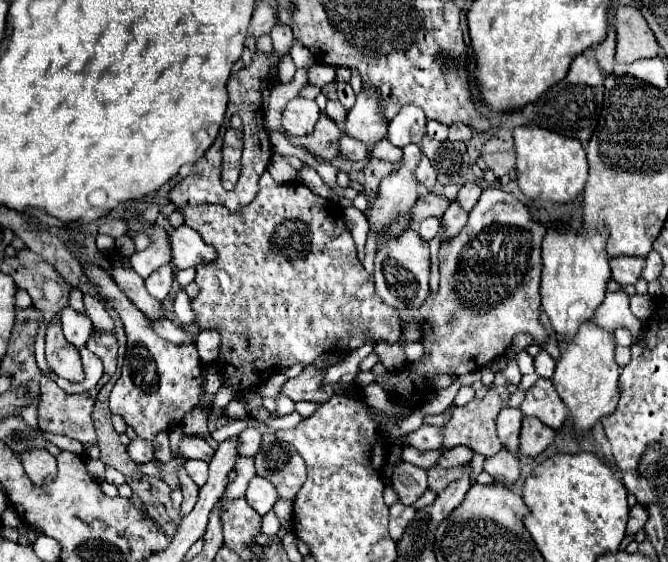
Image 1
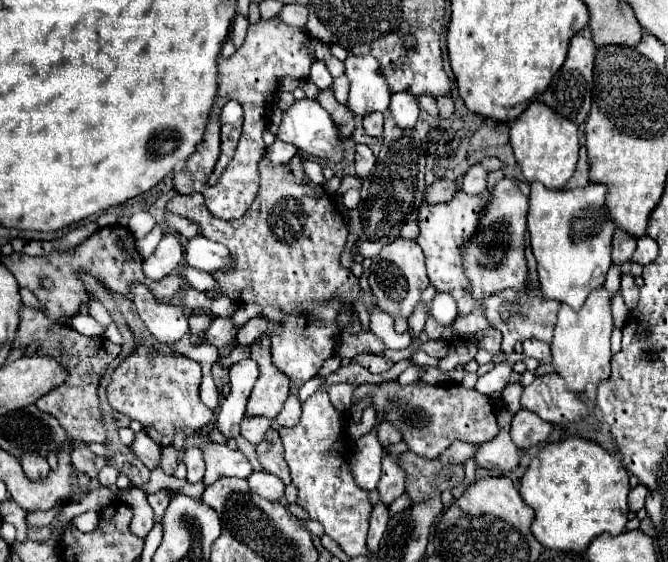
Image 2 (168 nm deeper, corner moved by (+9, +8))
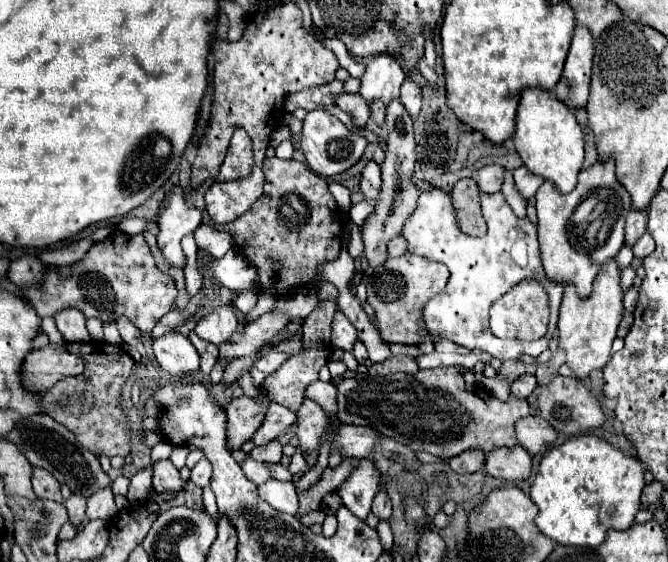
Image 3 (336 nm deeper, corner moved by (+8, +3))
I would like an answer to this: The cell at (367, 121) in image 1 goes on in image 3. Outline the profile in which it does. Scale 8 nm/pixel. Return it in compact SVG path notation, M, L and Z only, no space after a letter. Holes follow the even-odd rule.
M375 55L361 77L359 95L367 103L379 99L385 105L389 105L395 97L399 97L399 87L403 81L405 81L405 71L399 59L387 55Z

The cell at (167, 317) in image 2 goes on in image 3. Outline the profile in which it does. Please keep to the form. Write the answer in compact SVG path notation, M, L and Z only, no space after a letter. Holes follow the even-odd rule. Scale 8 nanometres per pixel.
M167 331L165 335L153 339L153 351L157 363L175 377L199 369L199 355L195 347L185 335L177 331Z

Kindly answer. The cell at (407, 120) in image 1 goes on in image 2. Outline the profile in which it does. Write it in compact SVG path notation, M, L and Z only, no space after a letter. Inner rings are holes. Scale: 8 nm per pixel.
M396 92L392 94L388 110L400 128L412 128L418 120L418 98L410 92Z

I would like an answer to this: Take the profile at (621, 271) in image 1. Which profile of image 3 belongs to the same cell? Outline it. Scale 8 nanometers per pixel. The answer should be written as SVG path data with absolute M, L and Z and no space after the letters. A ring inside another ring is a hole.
M631 209L627 215L627 223L625 223L625 243L633 247L645 231L647 231L647 211Z

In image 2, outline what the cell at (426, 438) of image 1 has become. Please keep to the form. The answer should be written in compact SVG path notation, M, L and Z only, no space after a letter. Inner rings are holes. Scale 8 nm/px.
M382 422L376 426L376 434L378 434L378 442L386 448L390 444L398 444L402 440L402 434L388 422Z

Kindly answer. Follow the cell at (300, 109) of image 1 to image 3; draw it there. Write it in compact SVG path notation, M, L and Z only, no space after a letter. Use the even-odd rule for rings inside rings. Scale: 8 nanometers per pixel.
M315 109L315 111L309 111L309 113L307 113L307 117L303 119L301 135L297 135L297 137L291 133L291 129L289 129L287 125L277 127L277 129L273 131L273 135L271 135L271 145L277 147L277 145L279 145L281 141L285 141L285 139L289 139L289 141L295 145L295 149L299 149L299 151L305 155L307 165L309 165L315 173L319 173L319 175L323 175L323 177L331 177L331 175L337 175L337 173L347 171L351 165L355 165L355 163L359 161L359 157L363 155L365 145L367 145L367 139L365 139L365 137L361 137L361 135L349 131L337 117L329 115L329 113L323 111L323 109Z

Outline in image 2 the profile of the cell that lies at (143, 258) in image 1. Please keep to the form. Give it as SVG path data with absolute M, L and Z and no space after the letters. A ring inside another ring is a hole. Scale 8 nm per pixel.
M136 212L134 216L130 216L128 228L132 230L132 234L136 238L144 238L154 228L154 224L156 224L156 220L152 218L152 214L148 214L148 212Z

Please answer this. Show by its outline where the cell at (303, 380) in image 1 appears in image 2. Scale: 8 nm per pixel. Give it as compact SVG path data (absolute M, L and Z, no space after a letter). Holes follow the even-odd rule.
M262 334L252 344L252 358L258 362L260 376L258 376L258 380L250 392L250 398L246 404L246 416L276 418L276 414L282 410L282 406L288 398L290 380L270 360L270 338L268 338L268 334Z

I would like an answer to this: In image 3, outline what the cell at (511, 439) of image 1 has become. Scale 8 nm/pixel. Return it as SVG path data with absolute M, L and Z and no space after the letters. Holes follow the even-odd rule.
M521 375L521 377L511 385L511 395L513 395L515 399L527 399L527 397L533 393L535 387L537 387L537 381L535 381L533 375Z

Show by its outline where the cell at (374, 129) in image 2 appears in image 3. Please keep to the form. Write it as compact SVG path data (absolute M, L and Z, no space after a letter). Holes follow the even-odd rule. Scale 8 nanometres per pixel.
M373 101L371 105L371 119L375 121L375 125L383 125L385 123L385 105L381 101Z

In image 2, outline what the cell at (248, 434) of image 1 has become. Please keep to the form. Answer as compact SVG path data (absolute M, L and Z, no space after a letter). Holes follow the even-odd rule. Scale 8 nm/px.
M256 416L256 418L244 418L242 420L242 426L240 426L240 434L252 442L252 444L260 444L262 442L262 436L266 434L266 430L270 428L272 420L270 418L262 418L262 416Z

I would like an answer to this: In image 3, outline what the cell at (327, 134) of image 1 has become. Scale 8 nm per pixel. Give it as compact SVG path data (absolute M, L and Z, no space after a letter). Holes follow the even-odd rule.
M341 93L341 95L337 95L335 105L353 119L353 125L357 129L363 129L365 127L367 119L369 119L369 105L363 101L363 97Z

